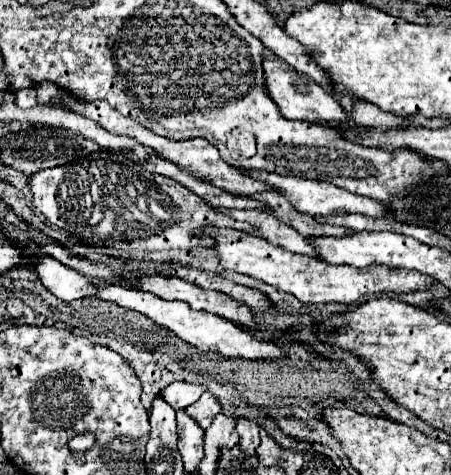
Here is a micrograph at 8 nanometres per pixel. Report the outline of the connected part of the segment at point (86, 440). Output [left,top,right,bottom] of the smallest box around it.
[69,432,95,452]

